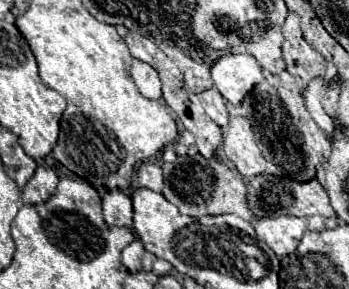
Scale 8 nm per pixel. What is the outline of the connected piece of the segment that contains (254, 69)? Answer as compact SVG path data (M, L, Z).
M228 54L218 58L212 66L214 88L230 104L240 104L244 96L262 80L262 68L250 54Z

